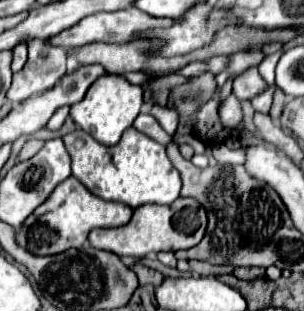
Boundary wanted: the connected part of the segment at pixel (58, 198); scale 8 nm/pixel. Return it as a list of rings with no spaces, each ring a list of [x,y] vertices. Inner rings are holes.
[[[74,176],[66,178],[56,186],[56,190],[36,208],[30,216],[28,222],[20,228],[22,232],[22,242],[26,242],[26,250],[30,250],[36,256],[50,256],[50,254],[60,254],[68,248],[80,248],[88,232],[94,228],[118,228],[128,222],[132,216],[132,208],[120,202],[108,202],[102,200],[94,194],[90,194],[82,182],[78,182]],[[26,234],[26,238],[24,238]]]

